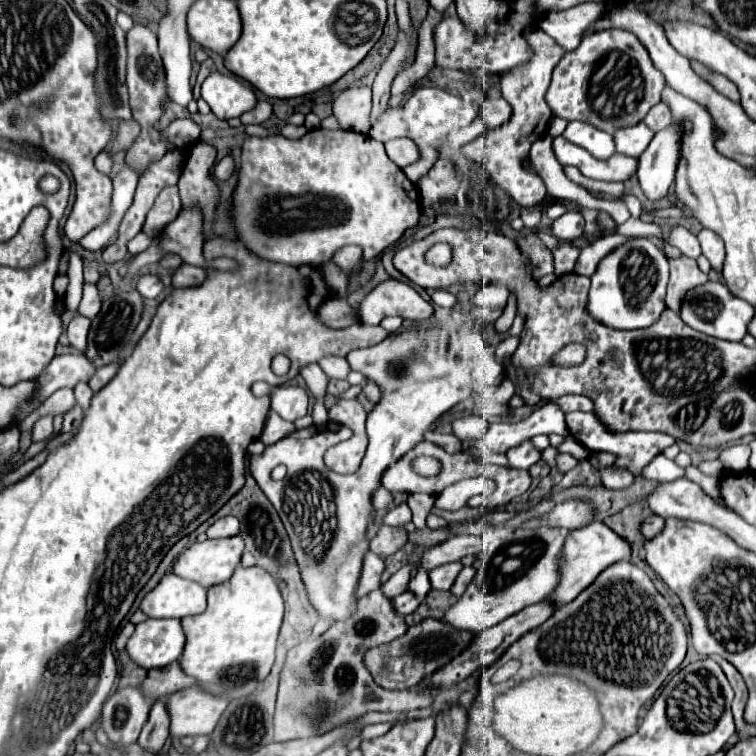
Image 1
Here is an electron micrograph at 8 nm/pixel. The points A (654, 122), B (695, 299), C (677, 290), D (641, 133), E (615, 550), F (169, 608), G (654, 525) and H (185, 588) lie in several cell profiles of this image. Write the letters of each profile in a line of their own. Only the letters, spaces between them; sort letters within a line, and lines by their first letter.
A
B
C
D
E
F H
G

